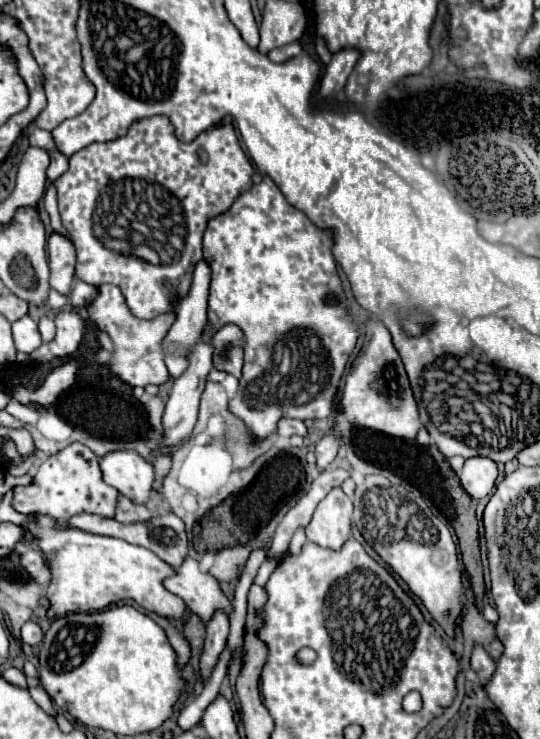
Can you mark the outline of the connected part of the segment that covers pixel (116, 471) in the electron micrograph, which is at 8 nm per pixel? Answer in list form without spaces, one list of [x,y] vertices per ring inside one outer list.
[[[120,449],[106,453],[100,459],[102,477],[108,485],[118,489],[134,503],[148,503],[152,497],[152,483],[154,483],[154,469],[152,465],[132,453],[132,449]]]

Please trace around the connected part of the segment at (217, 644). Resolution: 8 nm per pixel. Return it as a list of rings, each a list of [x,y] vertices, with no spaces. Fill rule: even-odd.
[[[216,611],[210,621],[206,623],[206,641],[204,641],[204,655],[200,659],[200,671],[204,675],[204,679],[208,679],[208,675],[212,673],[218,655],[222,653],[222,649],[226,647],[226,639],[228,639],[228,631],[230,631],[230,623],[228,623],[228,615],[224,611]]]

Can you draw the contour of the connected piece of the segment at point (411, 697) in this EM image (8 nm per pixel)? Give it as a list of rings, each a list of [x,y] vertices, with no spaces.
[[[412,691],[404,697],[402,701],[402,707],[408,711],[408,713],[418,712],[422,708],[421,695],[417,691]]]

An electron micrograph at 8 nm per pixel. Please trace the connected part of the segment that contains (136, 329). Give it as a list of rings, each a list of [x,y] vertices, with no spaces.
[[[100,285],[96,297],[86,307],[90,319],[108,333],[116,351],[110,361],[112,373],[116,373],[124,383],[132,387],[146,387],[146,385],[162,385],[168,381],[168,369],[164,365],[164,351],[162,339],[166,337],[170,325],[174,323],[174,311],[164,313],[152,321],[136,319],[130,309],[126,307],[124,295],[116,285]]]

